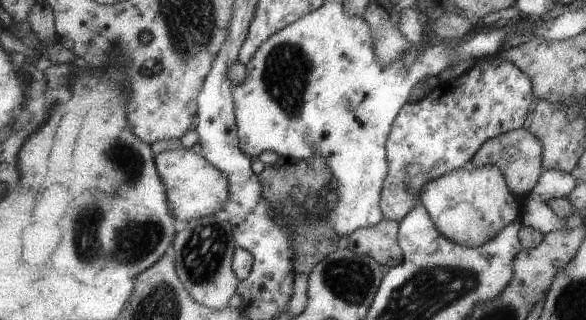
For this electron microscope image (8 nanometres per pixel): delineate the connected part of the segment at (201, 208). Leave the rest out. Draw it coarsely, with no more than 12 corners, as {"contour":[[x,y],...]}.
{"contour":[[183,147],[156,155],[174,218],[221,212],[227,178]]}

